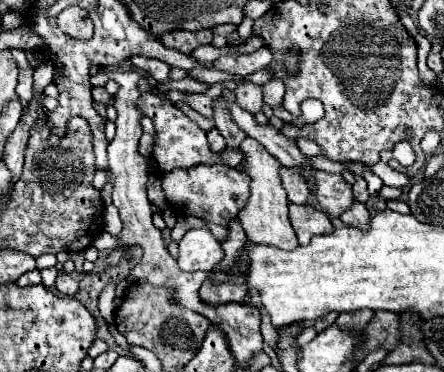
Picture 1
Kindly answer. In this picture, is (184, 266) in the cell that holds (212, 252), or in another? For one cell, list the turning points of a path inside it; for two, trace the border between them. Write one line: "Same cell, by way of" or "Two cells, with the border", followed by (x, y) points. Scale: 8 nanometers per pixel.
Same cell, by way of (198, 252)

